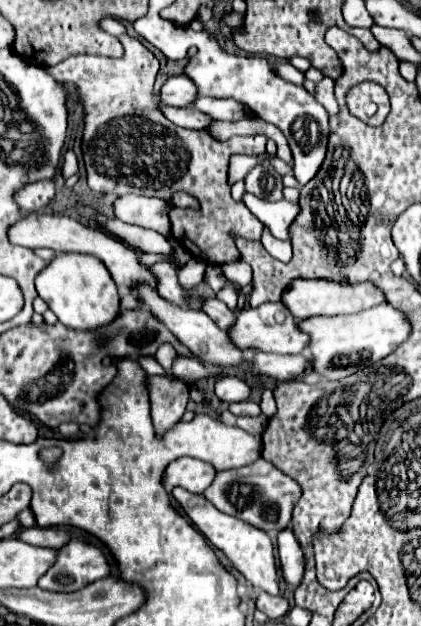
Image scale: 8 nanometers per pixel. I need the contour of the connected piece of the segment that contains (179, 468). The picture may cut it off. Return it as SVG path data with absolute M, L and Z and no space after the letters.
M179 458L171 462L163 476L163 486L171 494L173 488L181 486L191 494L203 494L203 490L213 482L215 468L197 458Z

